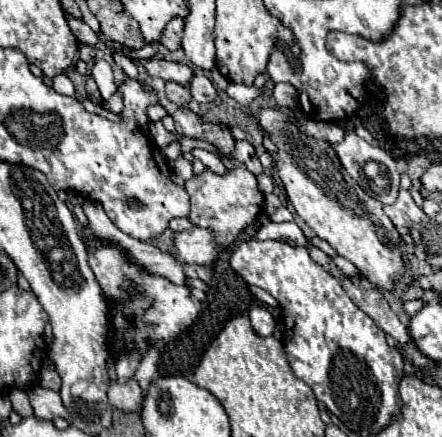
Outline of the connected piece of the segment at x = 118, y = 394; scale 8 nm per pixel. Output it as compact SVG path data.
M130 377L124 383L112 381L108 389L108 399L114 407L122 411L138 411L142 403L142 389L134 377Z

